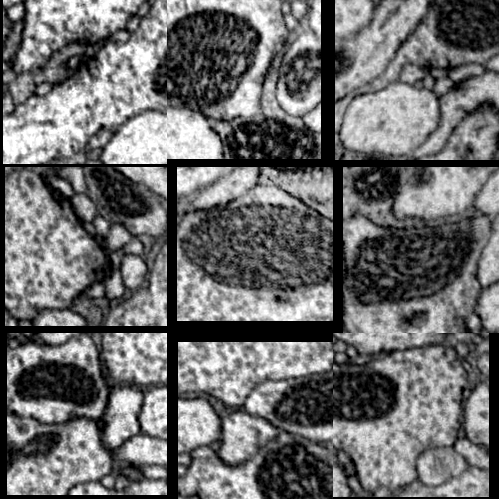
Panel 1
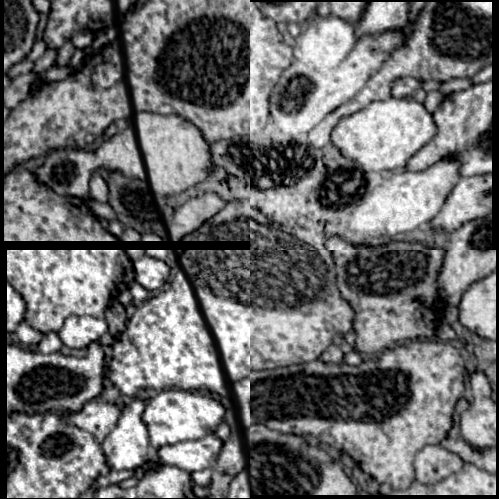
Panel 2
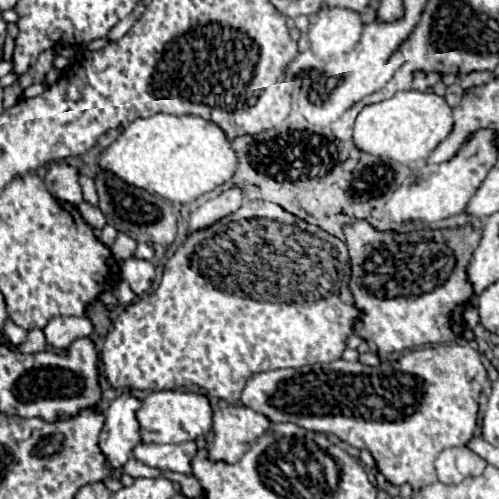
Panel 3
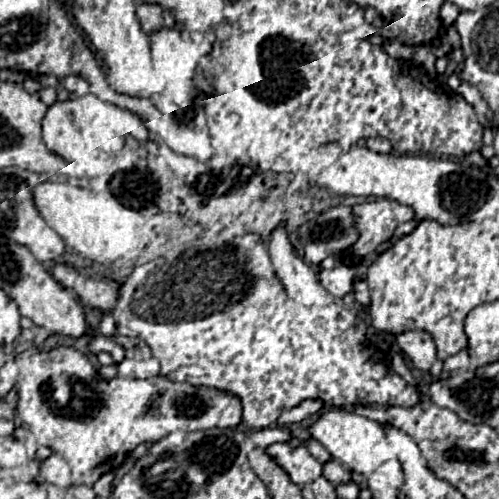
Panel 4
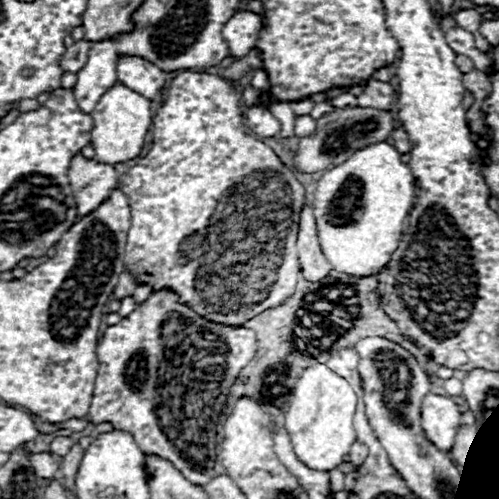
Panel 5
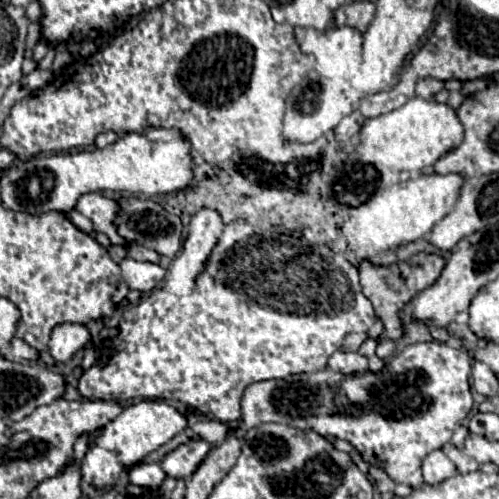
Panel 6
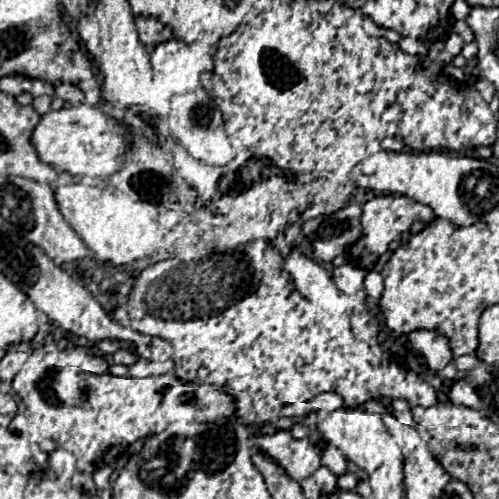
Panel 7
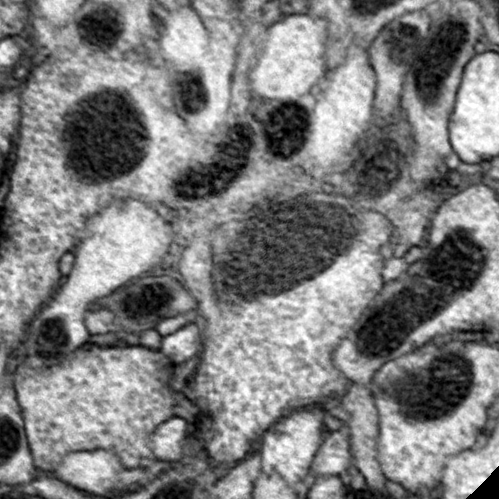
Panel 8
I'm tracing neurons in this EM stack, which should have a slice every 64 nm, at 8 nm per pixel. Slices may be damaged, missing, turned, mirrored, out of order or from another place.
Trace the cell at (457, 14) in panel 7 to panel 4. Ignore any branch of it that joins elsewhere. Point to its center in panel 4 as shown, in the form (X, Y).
(448, 13)

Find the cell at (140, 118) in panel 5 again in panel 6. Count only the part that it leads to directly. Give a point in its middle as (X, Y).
(147, 426)

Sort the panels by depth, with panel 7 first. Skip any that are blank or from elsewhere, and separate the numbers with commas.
7, 4, 6, 8, 2, 3, 1, 5

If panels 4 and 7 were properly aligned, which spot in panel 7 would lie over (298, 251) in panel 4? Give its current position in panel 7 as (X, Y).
(315, 248)

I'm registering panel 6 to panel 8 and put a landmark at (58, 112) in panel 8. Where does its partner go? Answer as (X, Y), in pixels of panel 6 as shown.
(197, 20)

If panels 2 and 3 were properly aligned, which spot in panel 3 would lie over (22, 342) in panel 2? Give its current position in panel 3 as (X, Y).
(11, 344)

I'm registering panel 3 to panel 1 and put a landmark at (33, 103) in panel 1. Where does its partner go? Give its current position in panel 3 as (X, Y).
(22, 107)

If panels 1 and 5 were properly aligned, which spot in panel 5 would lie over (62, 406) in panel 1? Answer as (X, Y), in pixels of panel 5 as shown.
(163, 13)

